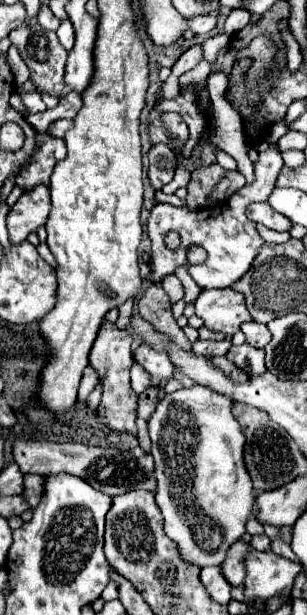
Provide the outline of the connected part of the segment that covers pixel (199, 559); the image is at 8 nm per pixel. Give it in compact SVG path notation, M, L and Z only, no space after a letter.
M202 385L196 387L182 387L170 395L166 395L160 405L156 407L156 411L152 413L150 421L148 421L148 429L150 429L150 439L152 439L152 457L154 457L154 477L156 477L156 503L164 515L164 531L166 535L176 541L182 559L200 565L200 567L208 567L208 565L222 565L222 561L226 559L226 551L230 549L232 543L236 543L244 533L246 533L246 521L252 517L252 507L254 507L254 487L252 487L252 479L246 471L246 463L244 463L244 447L246 447L246 439L242 435L242 427L238 427L238 421L232 415L232 399L218 395L216 391L210 391Z

